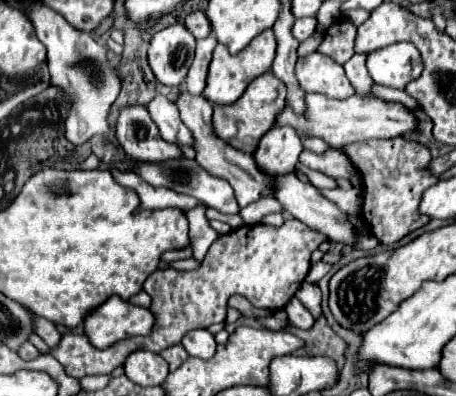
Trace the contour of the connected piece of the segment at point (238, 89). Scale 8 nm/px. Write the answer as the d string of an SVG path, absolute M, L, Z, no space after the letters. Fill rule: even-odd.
M266 29L264 33L260 33L238 55L230 55L228 49L218 43L216 49L214 49L214 57L212 57L208 79L206 79L206 89L204 89L202 95L212 105L232 105L232 103L236 103L242 97L244 89L248 87L248 83L252 79L270 71L274 55L276 55L276 37L274 37L272 29Z

